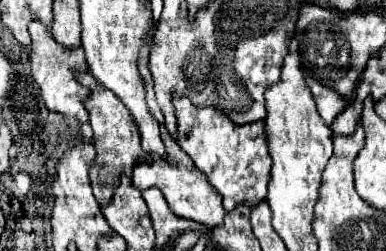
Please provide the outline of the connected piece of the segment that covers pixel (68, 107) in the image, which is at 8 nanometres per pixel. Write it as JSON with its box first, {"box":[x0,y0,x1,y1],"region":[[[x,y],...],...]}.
{"box":[30,21,90,123],"region":[[[40,21],[30,23],[30,37],[32,37],[32,53],[30,53],[32,77],[40,87],[40,93],[42,93],[46,107],[54,113],[74,117],[80,123],[86,123],[88,113],[84,109],[84,101],[90,97],[90,91],[76,81],[76,73],[88,71],[88,65],[84,59],[84,49],[78,47],[78,49],[70,51],[70,49],[64,49],[62,45],[56,45],[56,41],[52,39],[50,27],[42,25]]]}

